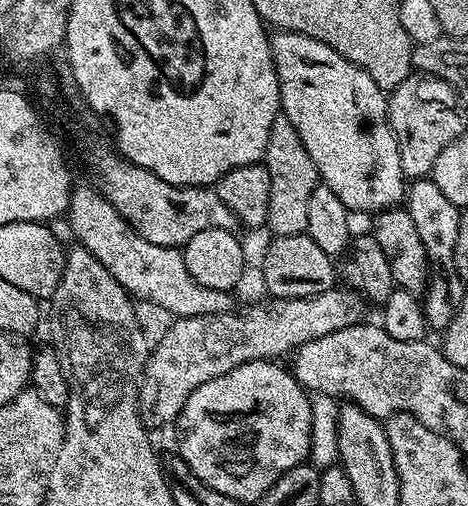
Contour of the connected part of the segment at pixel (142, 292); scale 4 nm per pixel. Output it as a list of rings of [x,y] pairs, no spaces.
[[[73,186],[72,196],[68,202],[66,220],[72,226],[72,235],[79,246],[84,247],[122,285],[129,296],[137,300],[145,299],[177,319],[186,317],[202,317],[210,313],[226,313],[233,310],[232,295],[222,289],[206,289],[206,285],[198,285],[194,277],[190,277],[190,269],[186,269],[183,250],[174,247],[153,245],[138,234],[127,219],[118,213],[114,204],[101,195],[95,186]]]

